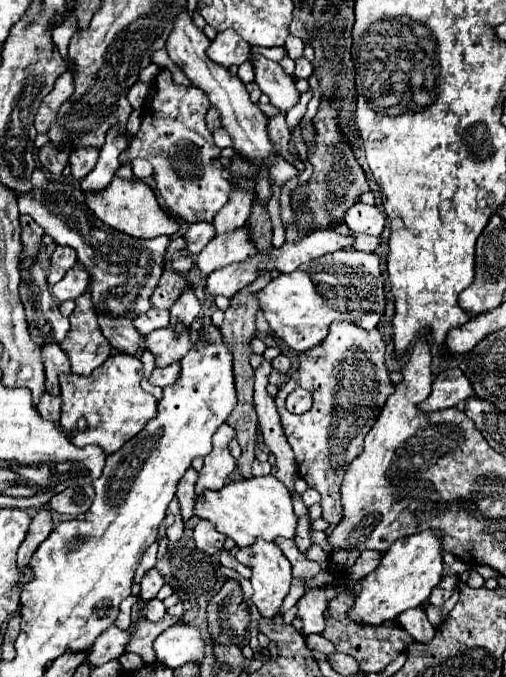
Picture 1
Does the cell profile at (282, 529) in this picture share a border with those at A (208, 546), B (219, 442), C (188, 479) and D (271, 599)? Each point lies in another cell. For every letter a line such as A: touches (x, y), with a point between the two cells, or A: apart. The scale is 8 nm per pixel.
A: touches (215, 526)
B: touches (211, 490)
C: touches (193, 506)
D: touches (255, 541)

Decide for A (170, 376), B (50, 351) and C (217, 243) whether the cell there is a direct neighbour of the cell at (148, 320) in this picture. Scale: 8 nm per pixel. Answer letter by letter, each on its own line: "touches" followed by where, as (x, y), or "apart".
A: apart
B: apart
C: apart

